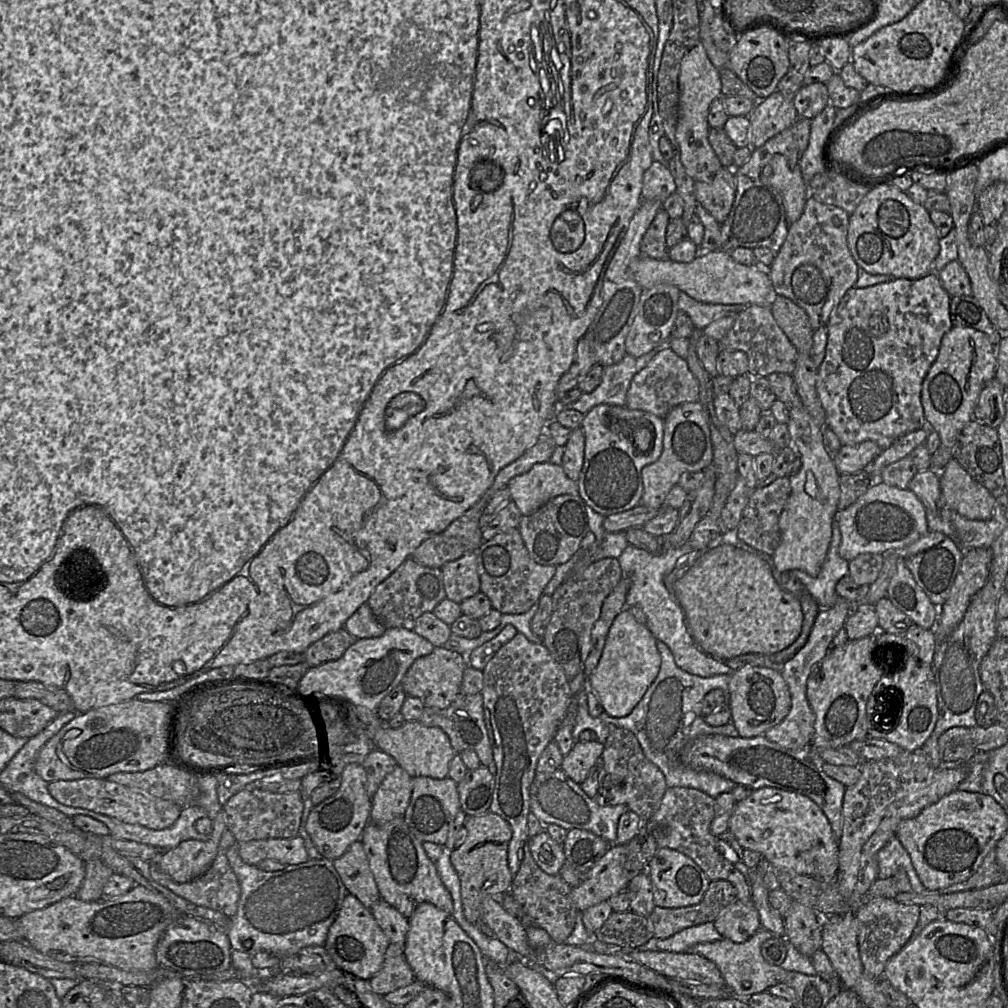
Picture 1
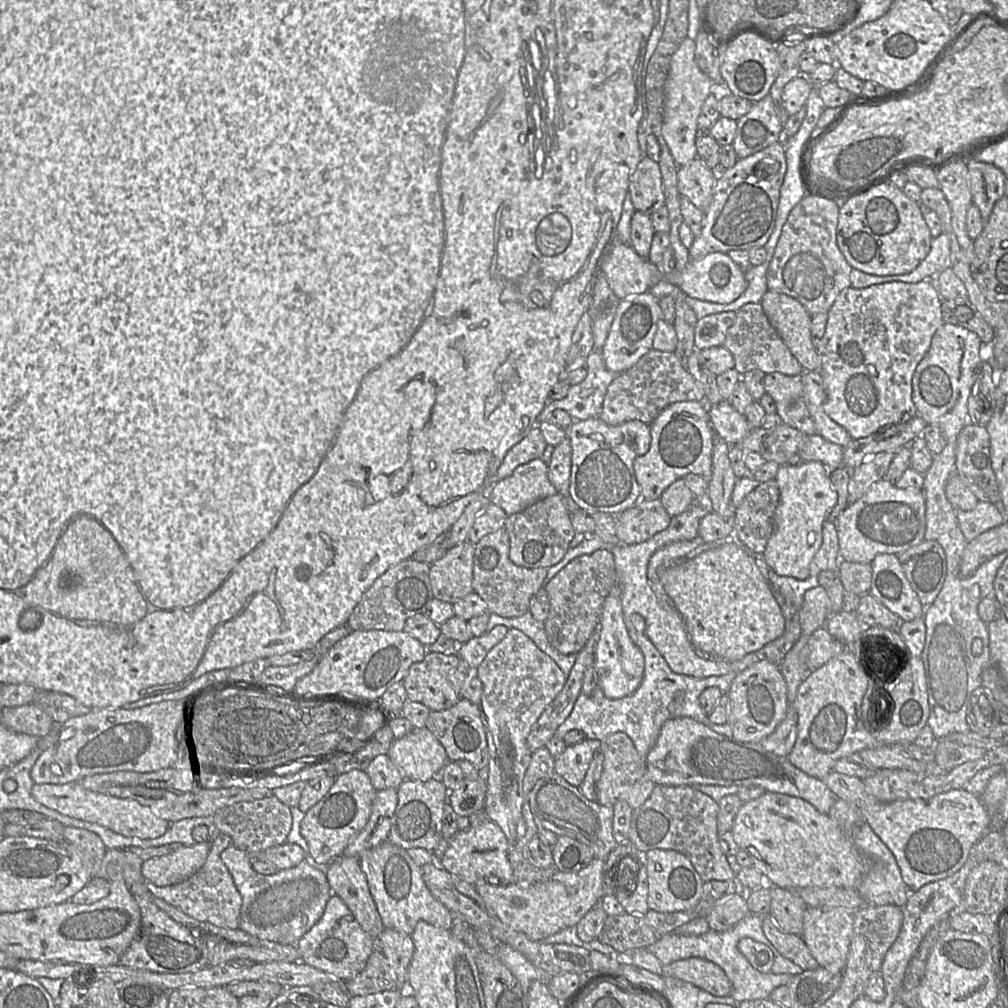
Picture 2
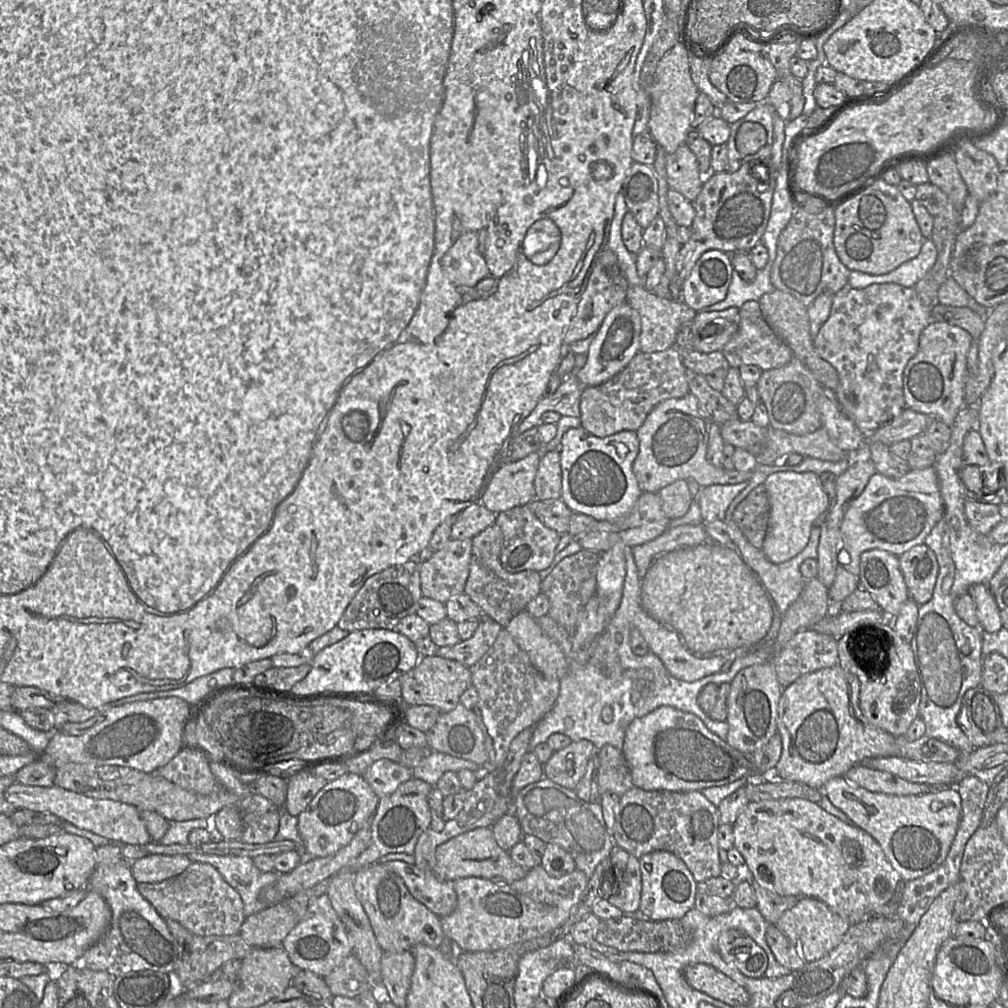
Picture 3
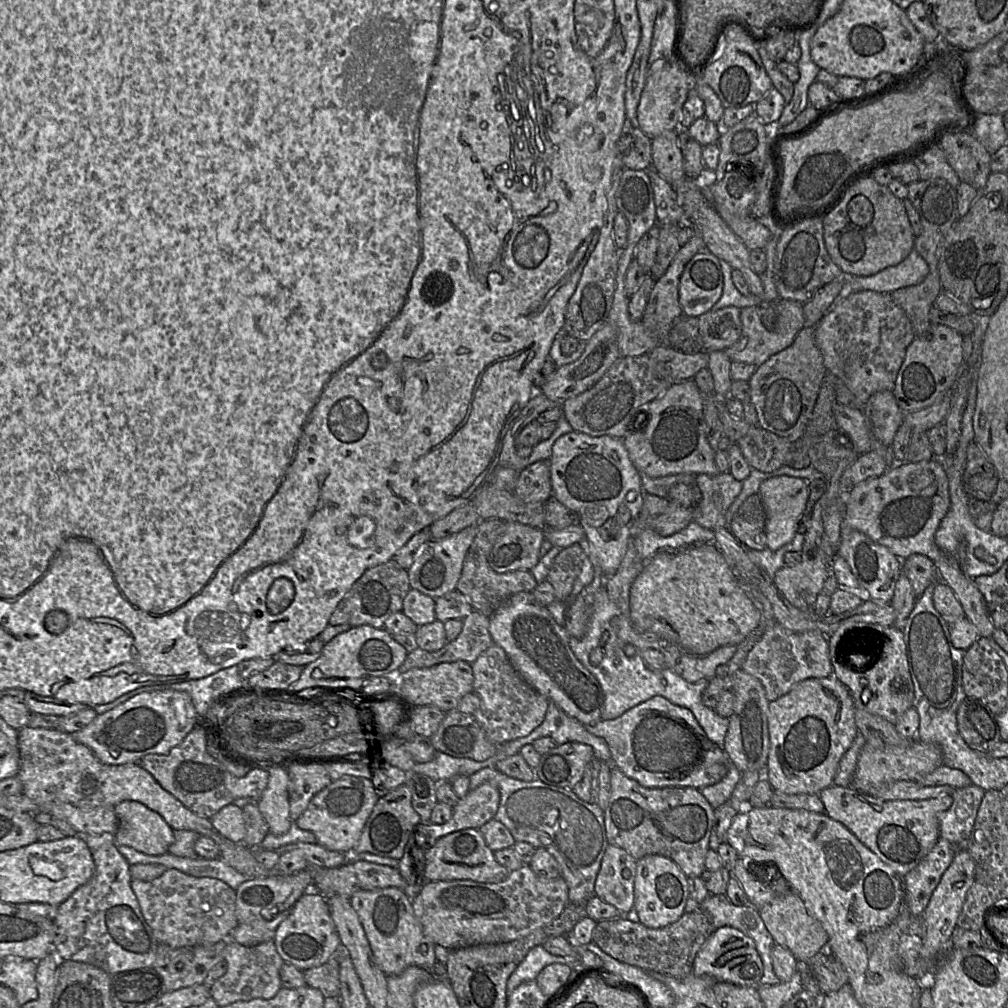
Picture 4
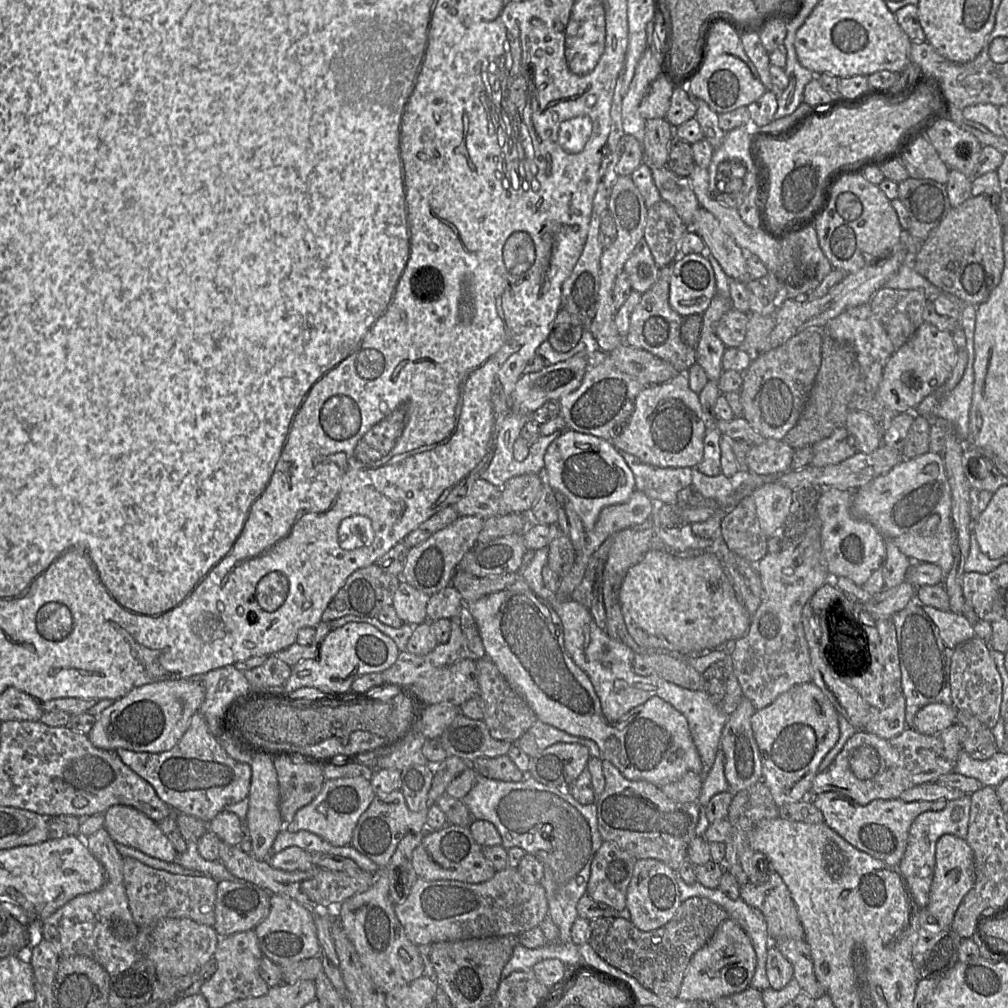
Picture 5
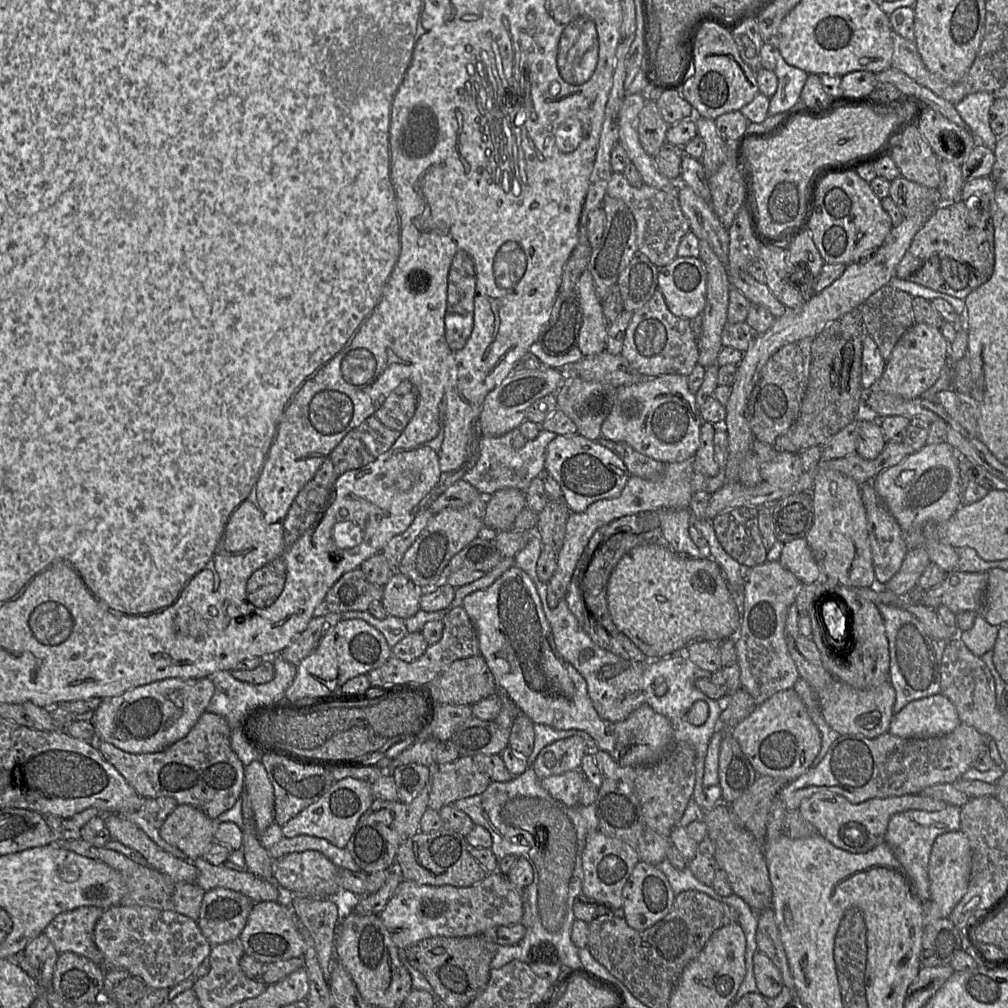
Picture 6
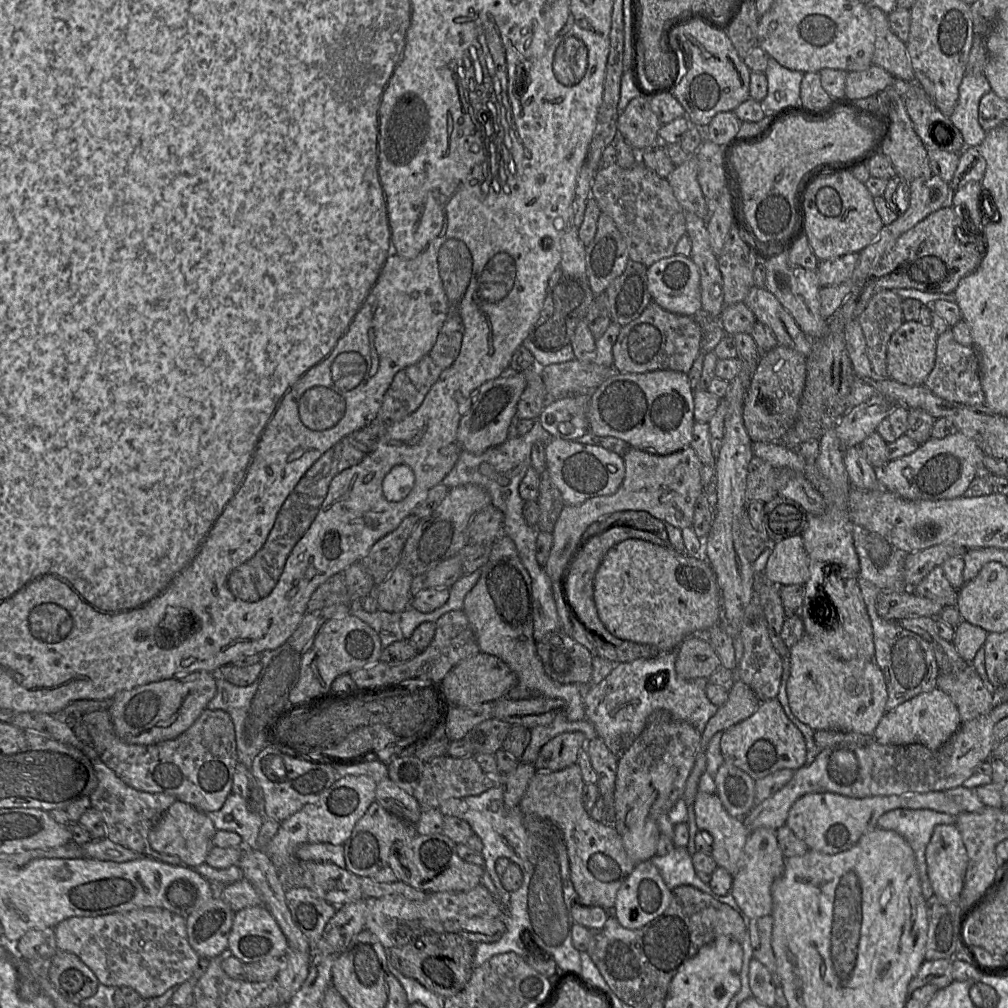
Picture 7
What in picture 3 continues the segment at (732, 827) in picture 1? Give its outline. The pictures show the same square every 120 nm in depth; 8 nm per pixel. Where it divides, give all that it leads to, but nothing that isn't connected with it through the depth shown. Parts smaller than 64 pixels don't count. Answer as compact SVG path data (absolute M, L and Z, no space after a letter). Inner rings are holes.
M802 798L749 802L733 824L733 835L734 848L744 857L750 879L759 881L760 874L779 895L820 900L850 923L895 916L905 885L899 873L871 835L826 812L819 803Z

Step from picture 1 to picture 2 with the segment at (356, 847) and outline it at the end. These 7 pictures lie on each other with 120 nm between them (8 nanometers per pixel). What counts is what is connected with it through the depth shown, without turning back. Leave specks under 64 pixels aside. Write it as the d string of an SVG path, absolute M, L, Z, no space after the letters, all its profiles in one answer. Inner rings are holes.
M340 855L324 868L332 893L345 902L362 929L377 941L385 927L361 869L360 858Z

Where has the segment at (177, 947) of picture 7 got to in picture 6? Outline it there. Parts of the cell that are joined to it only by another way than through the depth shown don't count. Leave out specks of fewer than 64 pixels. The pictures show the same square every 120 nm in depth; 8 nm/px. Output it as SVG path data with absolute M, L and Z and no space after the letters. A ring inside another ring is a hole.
M114 906L110 907L109 909L105 910L102 916L97 921L95 928L94 928L94 942L98 949L103 954L105 960L109 963L109 968L122 968L129 972L130 975L136 976L141 978L147 987L152 988L173 988L179 983L187 980L191 977L203 960L209 957L210 952L212 950L212 946L203 936L198 924L193 919L184 916L182 914L171 912L171 911L164 911L158 910L146 906Z

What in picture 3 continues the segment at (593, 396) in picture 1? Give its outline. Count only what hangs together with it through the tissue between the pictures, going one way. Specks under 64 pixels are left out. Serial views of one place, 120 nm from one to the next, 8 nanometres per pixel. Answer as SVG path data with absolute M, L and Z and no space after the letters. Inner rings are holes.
M586 354L575 355L574 375L566 377L554 394L540 399L533 411L520 424L518 434L544 424L541 417L547 411L580 418L580 398L587 387L576 378L575 373L582 369L586 361Z

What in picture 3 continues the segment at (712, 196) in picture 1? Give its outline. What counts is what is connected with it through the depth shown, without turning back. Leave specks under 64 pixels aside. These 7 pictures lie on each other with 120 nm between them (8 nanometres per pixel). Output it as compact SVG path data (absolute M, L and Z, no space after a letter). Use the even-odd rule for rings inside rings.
M685 144L667 155L666 174L670 189L679 192L690 202L697 198L705 182L695 154Z

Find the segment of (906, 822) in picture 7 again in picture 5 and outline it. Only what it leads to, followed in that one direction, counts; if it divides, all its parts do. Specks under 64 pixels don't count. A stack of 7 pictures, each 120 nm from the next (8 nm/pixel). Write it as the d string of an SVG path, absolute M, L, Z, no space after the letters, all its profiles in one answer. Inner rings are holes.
M971 794L950 800L941 811L926 811L918 815L909 830L907 846L899 868L905 878L912 898L919 908L927 908L935 863L936 843L943 835L954 835L966 839L969 825Z

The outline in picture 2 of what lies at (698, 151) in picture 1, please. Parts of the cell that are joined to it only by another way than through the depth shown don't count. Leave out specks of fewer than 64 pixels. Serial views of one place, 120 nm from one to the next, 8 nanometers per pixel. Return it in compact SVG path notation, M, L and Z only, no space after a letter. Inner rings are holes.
M685 38L673 54L665 81L665 101L661 135L678 166L684 166L698 157L695 136L697 119L706 98L715 91L713 81L697 65L695 40Z

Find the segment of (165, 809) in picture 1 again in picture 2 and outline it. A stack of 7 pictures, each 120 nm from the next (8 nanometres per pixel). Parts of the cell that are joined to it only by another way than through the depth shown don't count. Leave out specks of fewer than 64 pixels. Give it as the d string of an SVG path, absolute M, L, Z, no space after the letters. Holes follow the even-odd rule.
M79 781L63 785L34 784L31 794L43 806L62 815L101 825L115 833L140 839L154 839L166 833L170 823L133 799L117 798L86 789Z

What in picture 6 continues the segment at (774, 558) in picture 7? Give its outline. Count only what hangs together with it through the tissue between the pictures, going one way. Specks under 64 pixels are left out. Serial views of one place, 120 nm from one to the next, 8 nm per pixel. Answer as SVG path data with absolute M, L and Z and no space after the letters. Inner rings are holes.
M799 538L783 545L780 564L790 571L802 584L817 582L822 572L806 538Z

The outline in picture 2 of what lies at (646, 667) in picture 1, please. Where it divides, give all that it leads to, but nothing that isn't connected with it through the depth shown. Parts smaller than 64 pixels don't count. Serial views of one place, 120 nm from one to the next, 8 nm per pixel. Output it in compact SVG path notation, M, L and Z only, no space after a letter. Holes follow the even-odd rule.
M616 574L616 584L611 589L611 591L609 592L609 594L607 595L607 597L604 600L602 612L601 612L601 616L600 616L600 620L599 620L599 625L597 627L597 632L599 632L599 638L596 643L595 653L594 653L594 667L595 667L595 671L597 674L597 685L602 689L604 695L610 699L620 699L620 698L626 697L628 695L631 695L632 693L634 693L637 690L637 688L640 686L640 684L642 682L643 675L644 675L644 656L643 656L643 653L641 652L641 650L639 649L639 647L631 639L628 629L625 625L624 616L623 616L623 612L622 612L622 606L621 606L621 594L620 594L619 586L617 585L617 574Z

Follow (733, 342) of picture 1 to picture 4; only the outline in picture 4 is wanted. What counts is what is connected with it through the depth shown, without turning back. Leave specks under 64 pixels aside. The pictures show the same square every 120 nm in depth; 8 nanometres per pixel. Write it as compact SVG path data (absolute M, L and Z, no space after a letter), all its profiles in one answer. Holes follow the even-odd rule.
M780 298L775 303L777 304L778 320L776 326L771 329L766 328L762 323L762 306L749 306L741 309L741 337L734 345L724 350L732 362L743 362L757 367L773 355L788 348L793 343L799 331L805 327L803 303Z

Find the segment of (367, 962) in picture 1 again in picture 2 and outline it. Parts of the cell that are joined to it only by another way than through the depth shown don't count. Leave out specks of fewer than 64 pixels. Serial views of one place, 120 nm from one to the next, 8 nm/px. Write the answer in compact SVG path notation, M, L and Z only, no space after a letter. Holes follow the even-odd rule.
M338 896L328 900L320 920L296 944L300 961L331 974L341 981L356 977L366 966L377 941L365 932L353 913Z

